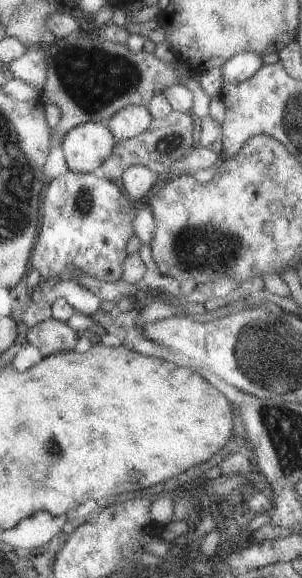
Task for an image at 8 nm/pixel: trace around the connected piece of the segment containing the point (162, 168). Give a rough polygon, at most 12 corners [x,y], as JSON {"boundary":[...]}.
{"boundary":[[170,111],[116,140],[93,173],[118,183],[144,165],[157,174],[195,145],[191,112]]}

